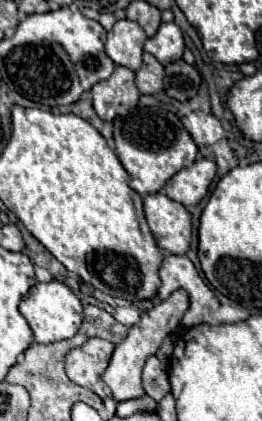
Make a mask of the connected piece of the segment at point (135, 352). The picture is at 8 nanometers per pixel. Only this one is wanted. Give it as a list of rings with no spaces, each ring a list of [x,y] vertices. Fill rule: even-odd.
[[[183,289],[171,293],[169,299],[159,301],[153,309],[145,311],[141,315],[139,323],[135,323],[129,329],[127,337],[119,345],[115,345],[115,351],[113,351],[111,361],[109,361],[109,367],[103,373],[103,381],[111,389],[115,401],[122,402],[145,395],[145,391],[141,387],[141,371],[143,371],[143,365],[145,365],[145,361],[147,361],[149,355],[155,355],[155,351],[159,349],[161,341],[179,325],[179,321],[183,317],[183,313],[187,311],[187,307],[189,307],[189,295]]]

